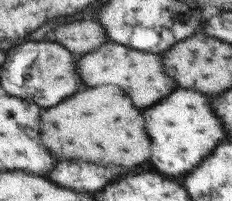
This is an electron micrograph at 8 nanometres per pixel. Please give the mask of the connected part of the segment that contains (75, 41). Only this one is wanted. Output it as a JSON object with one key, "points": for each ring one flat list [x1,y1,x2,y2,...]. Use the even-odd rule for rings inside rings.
{"points":[[98,20,74,21,52,29,54,41,78,55,86,53,109,41,106,28]]}

